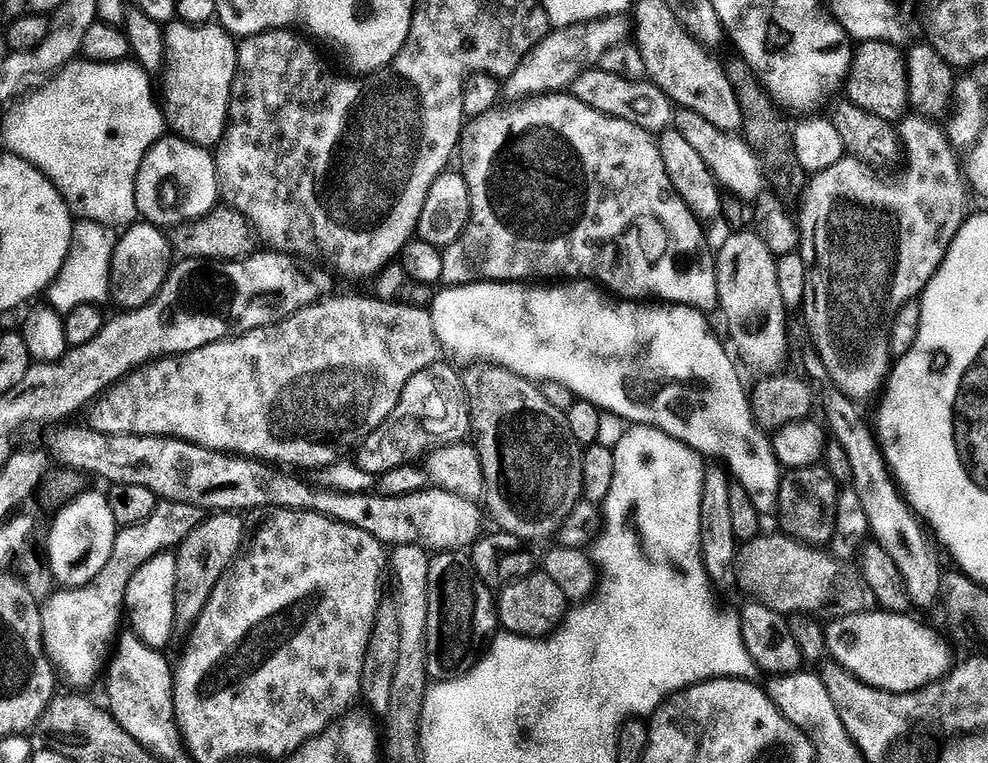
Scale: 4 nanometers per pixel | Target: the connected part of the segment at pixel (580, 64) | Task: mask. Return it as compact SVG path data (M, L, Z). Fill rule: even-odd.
M624 13L604 17L586 24L572 25L569 28L559 29L551 33L532 52L532 55L524 60L522 66L518 68L514 75L509 76L505 81L505 97L507 94L510 100L508 102L511 105L517 105L519 102L524 102L532 97L567 91L575 85L581 74L599 67L606 51L623 43L629 37L631 28L631 17Z

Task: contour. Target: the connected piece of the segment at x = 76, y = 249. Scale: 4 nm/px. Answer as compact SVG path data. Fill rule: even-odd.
M91 222L83 223L75 229L71 254L62 272L46 294L46 298L50 300L48 302L51 309L60 314L69 314L83 306L101 305L107 296L109 299L112 292L112 269L119 237L115 229Z

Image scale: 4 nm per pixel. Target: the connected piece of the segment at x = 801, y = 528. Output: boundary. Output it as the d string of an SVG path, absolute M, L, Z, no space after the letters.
M824 466L798 468L783 477L780 486L778 517L783 535L802 544L828 546L836 537L841 485Z

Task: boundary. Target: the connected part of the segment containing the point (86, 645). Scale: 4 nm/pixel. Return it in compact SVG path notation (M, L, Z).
M159 501L153 517L138 526L123 527L117 531L111 561L95 577L94 586L79 589L59 589L41 605L45 647L61 671L77 672L82 681L94 677L98 670L96 646L111 645L125 613L128 586L137 566L172 550L193 533L194 520L188 522L186 504Z

